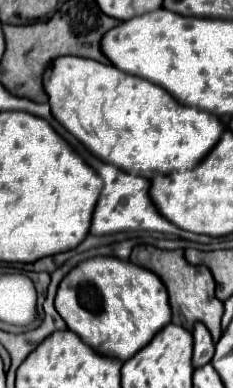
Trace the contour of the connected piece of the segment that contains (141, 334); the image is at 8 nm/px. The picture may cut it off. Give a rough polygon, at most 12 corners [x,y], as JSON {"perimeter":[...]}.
{"perimeter":[[93,257],[55,309],[89,347],[131,359],[171,321],[153,271]]}

